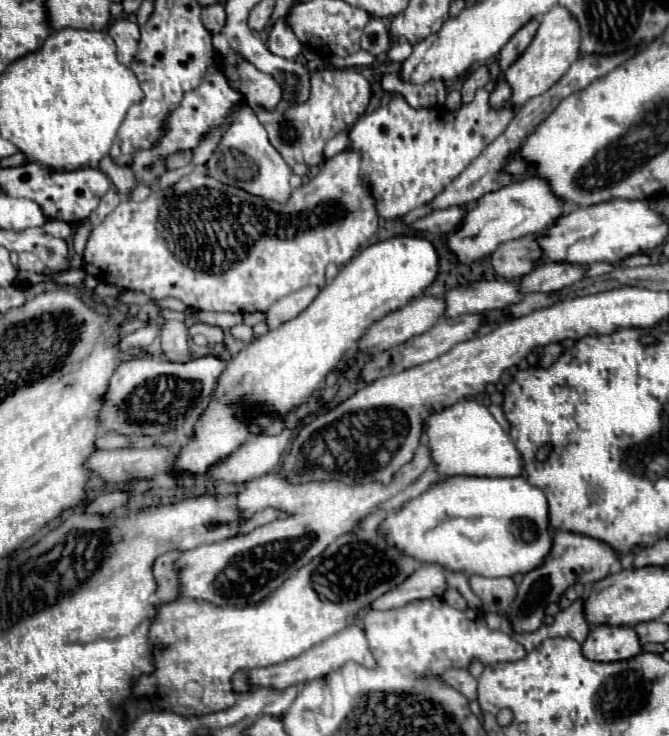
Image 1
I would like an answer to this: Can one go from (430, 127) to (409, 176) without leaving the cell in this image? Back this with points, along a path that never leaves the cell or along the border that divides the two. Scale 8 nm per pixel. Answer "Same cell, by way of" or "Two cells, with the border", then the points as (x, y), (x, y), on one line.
Same cell, by way of (428, 152)

